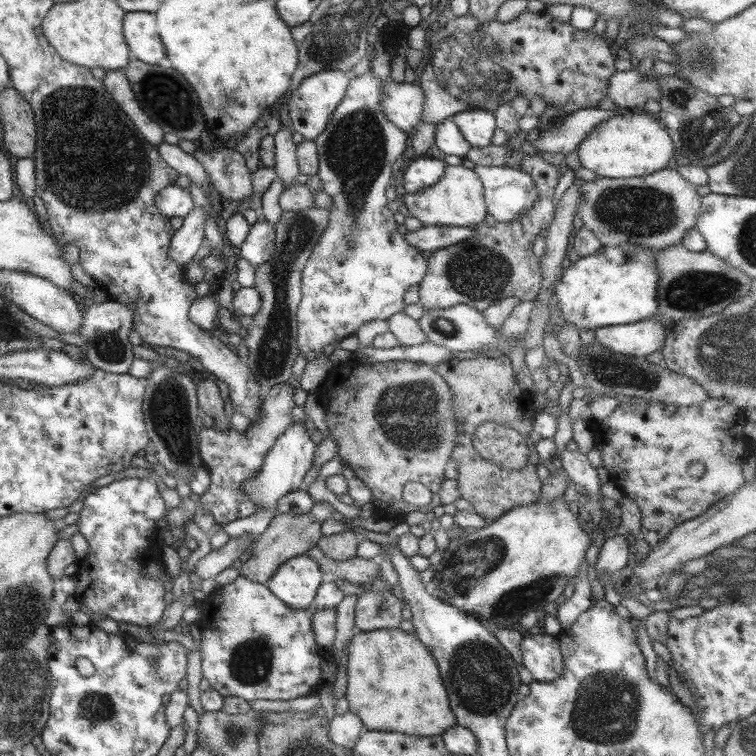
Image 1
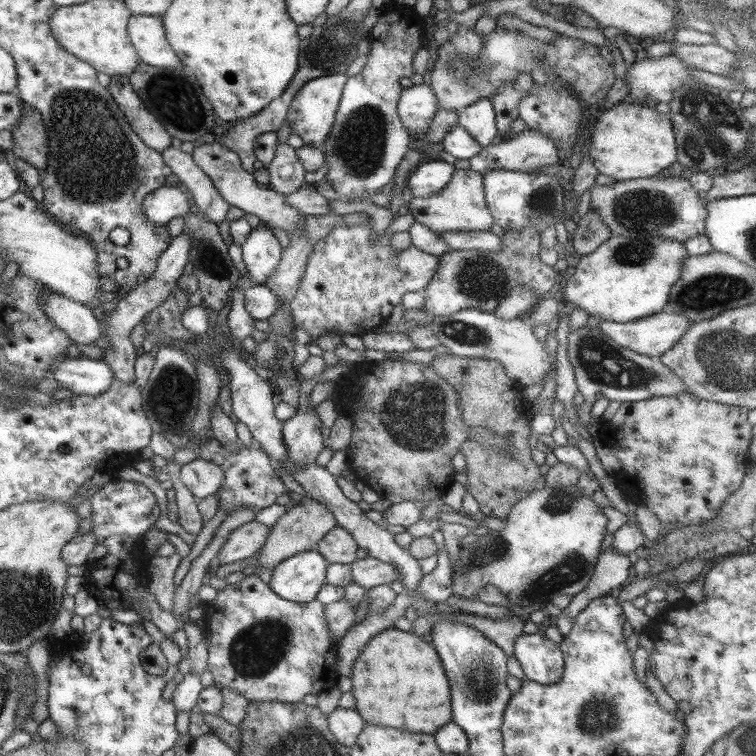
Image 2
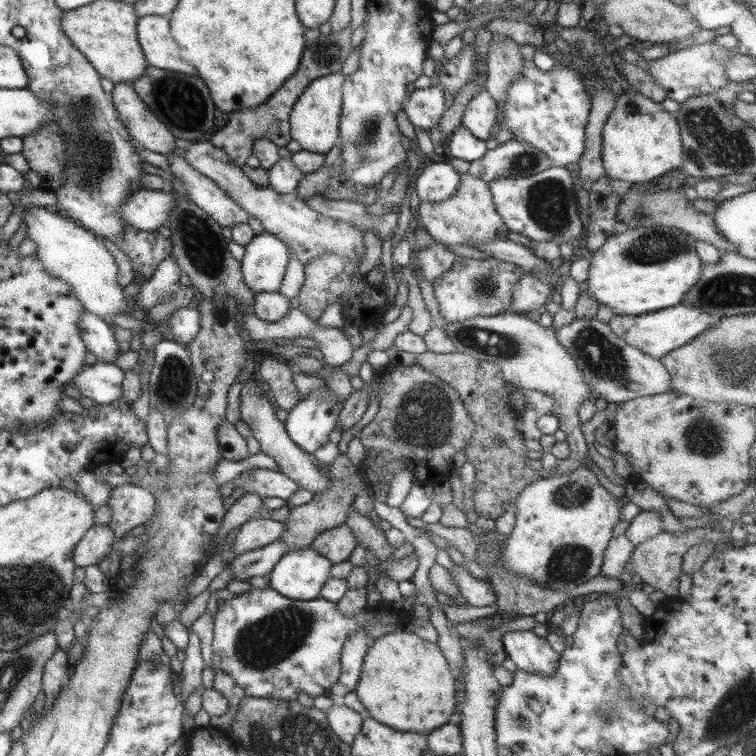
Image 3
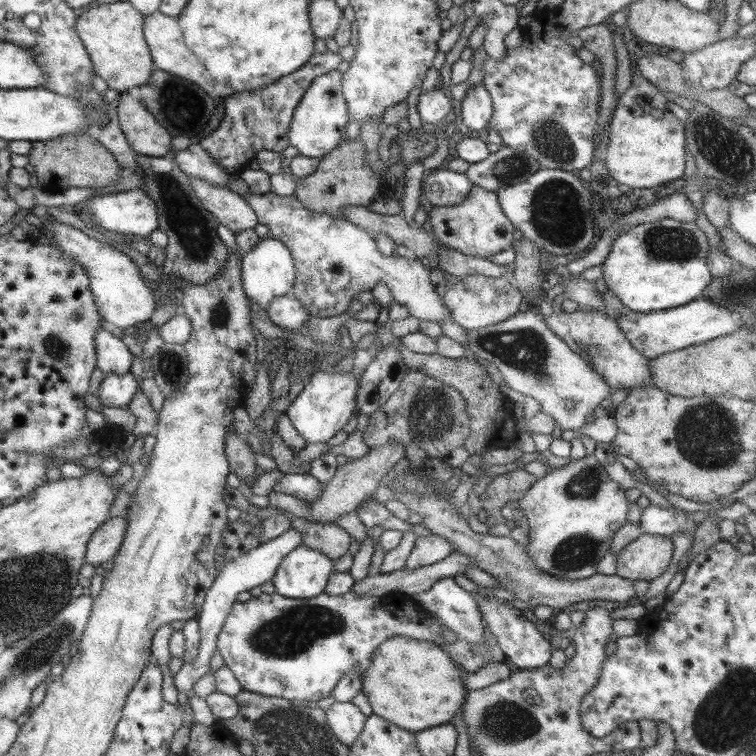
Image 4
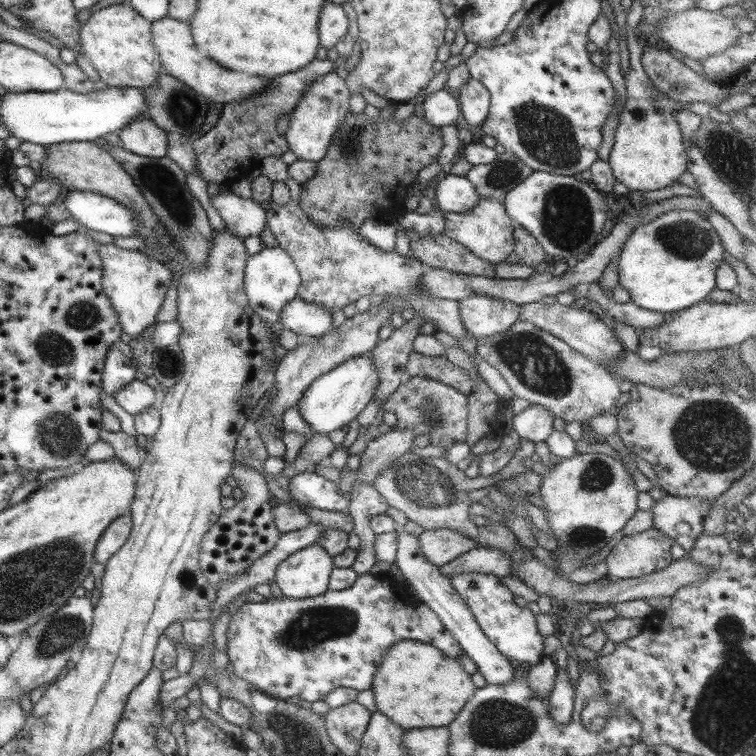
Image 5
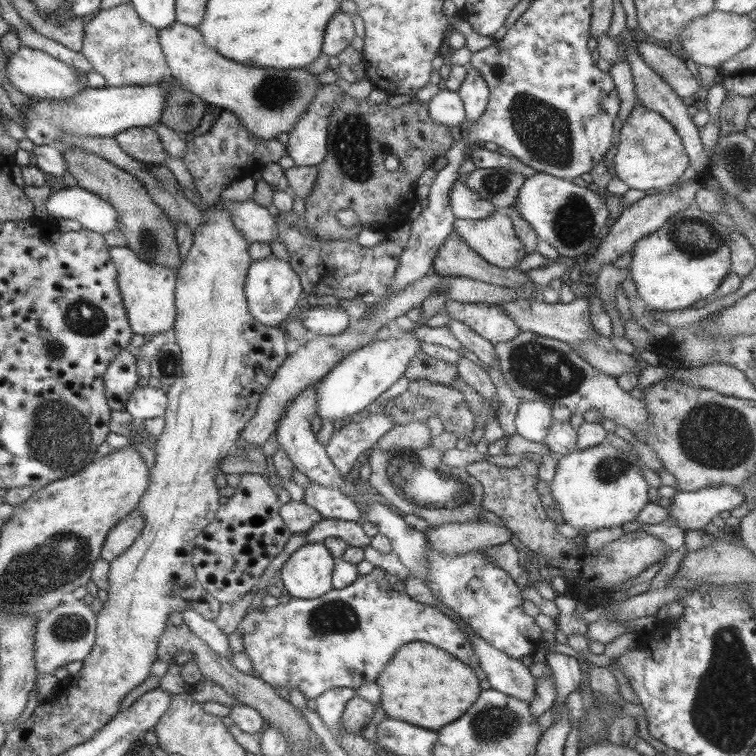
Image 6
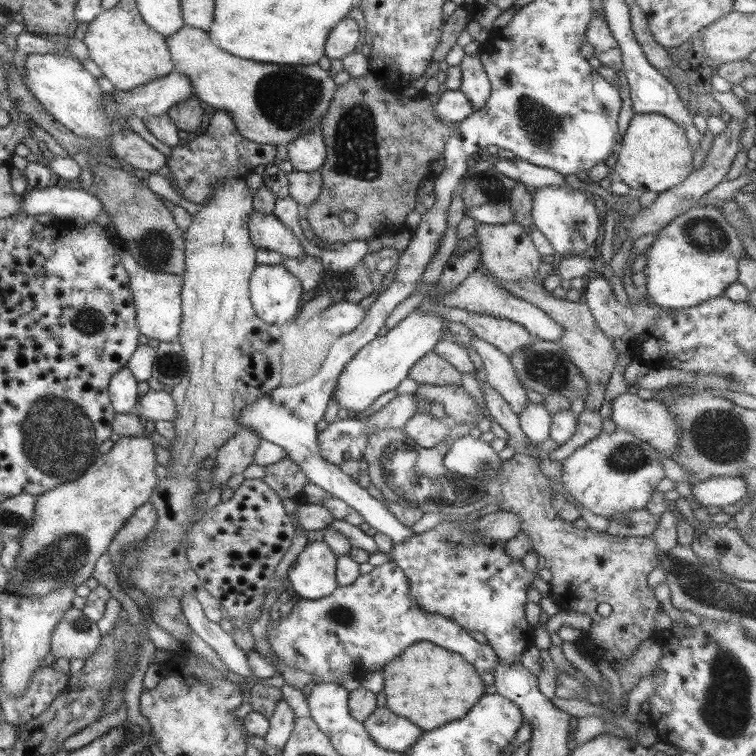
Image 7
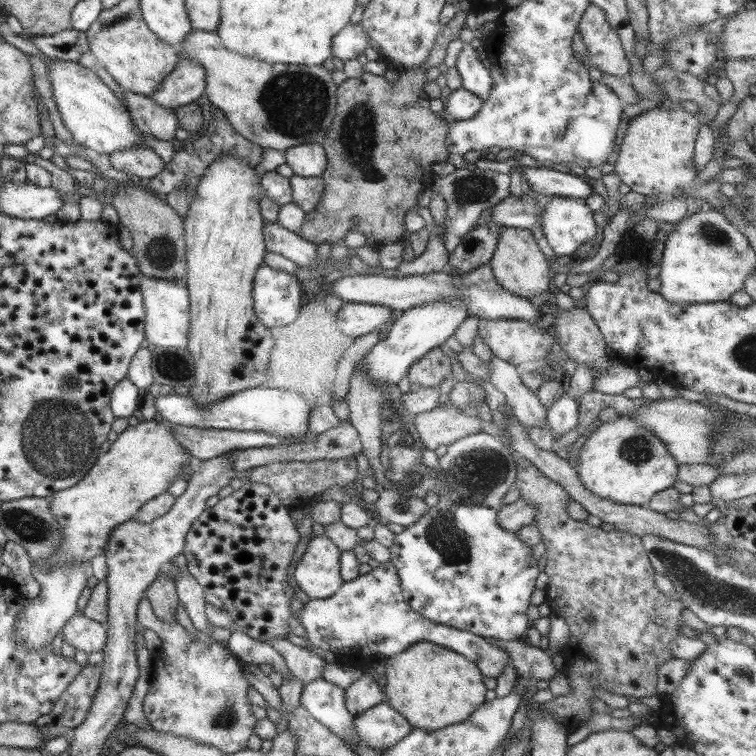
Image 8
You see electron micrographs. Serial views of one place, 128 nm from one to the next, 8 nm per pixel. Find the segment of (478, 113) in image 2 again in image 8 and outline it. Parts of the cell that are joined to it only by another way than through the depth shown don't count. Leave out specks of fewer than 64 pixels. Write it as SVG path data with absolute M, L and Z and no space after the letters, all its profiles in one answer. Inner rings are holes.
M465 43L457 55L454 66L460 74L462 88L485 101L490 94L492 81L490 72L483 67L475 48Z

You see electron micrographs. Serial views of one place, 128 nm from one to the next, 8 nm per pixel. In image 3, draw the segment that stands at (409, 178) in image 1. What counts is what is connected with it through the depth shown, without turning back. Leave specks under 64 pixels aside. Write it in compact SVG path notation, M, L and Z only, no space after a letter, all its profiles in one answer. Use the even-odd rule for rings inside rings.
M445 162L430 163L415 179L415 194L423 202L439 202L449 198L457 188L459 174Z

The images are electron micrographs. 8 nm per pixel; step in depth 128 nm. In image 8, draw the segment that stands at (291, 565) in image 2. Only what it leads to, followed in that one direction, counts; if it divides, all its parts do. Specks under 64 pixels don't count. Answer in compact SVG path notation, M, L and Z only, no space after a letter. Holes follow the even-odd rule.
M325 536L308 540L293 578L299 590L309 599L329 598L341 586L339 575L340 550Z

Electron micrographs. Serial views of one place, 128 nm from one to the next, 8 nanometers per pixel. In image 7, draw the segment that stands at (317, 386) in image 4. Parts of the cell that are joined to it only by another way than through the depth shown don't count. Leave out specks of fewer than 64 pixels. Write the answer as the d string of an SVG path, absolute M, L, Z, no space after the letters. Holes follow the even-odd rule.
M414 309L385 335L376 336L367 345L362 346L338 374L331 396L337 401L338 408L364 414L375 402L375 398L379 398L388 390L395 389L397 384L408 375L412 364L425 356L437 344L439 333L446 330L442 320L444 318L435 312Z

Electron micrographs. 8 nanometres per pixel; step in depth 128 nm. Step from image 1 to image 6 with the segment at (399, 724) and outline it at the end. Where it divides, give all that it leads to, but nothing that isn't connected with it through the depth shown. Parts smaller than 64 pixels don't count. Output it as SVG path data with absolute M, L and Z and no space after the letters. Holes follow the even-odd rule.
M409 641L397 648L393 658L387 662L387 666L377 675L374 682L380 690L381 708L386 718L403 720L407 724L430 731L437 731L459 718L475 702L480 691L479 680L469 666L465 666L465 663L461 664L460 660L444 650L423 641Z

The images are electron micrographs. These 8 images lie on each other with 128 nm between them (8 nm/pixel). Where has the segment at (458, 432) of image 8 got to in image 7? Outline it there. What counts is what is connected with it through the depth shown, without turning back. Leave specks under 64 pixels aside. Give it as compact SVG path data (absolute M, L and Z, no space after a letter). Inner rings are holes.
M424 410L411 415L402 430L403 435L413 441L412 446L429 449L446 441L451 425L447 417L437 421Z

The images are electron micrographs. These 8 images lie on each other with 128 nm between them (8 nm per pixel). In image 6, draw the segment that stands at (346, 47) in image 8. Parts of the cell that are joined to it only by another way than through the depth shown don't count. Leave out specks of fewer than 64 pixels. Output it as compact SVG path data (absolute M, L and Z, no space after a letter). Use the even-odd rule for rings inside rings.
M339 10L327 20L322 37L321 52L329 57L336 56L337 53L349 46L353 36L355 33L352 18Z

